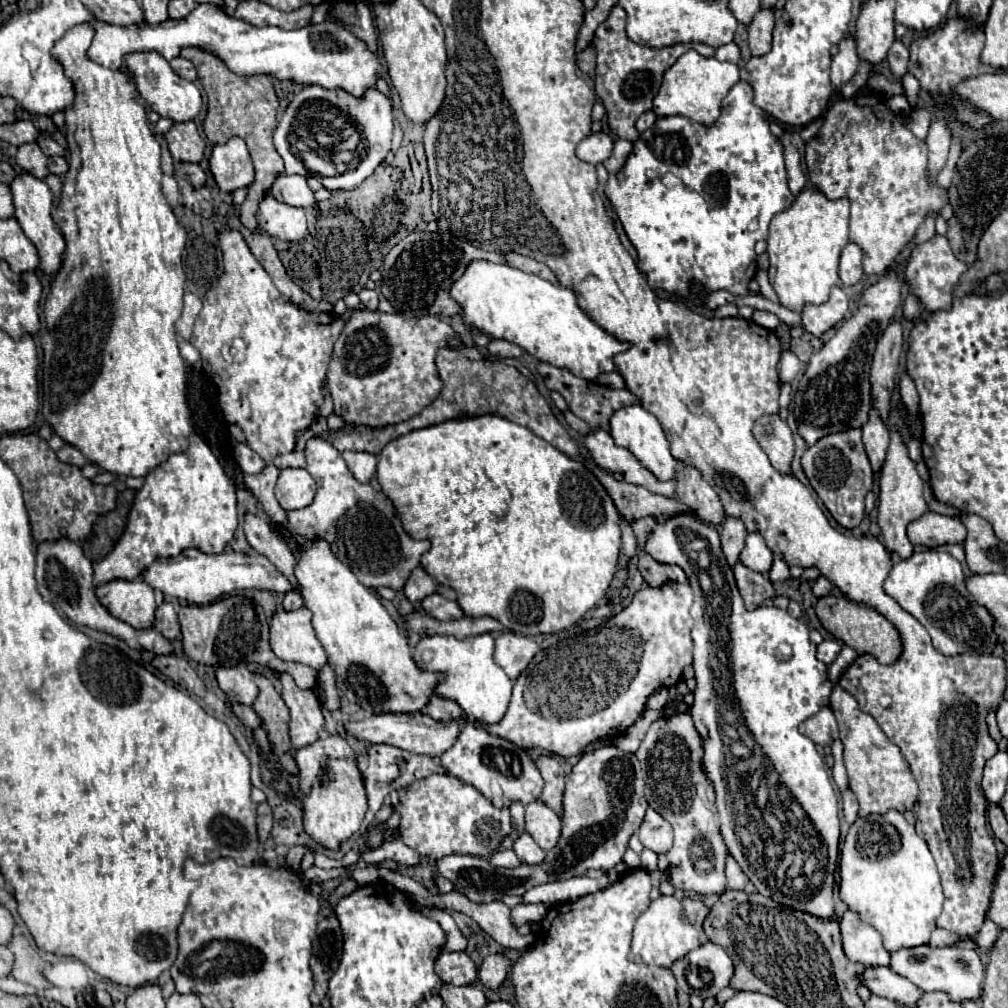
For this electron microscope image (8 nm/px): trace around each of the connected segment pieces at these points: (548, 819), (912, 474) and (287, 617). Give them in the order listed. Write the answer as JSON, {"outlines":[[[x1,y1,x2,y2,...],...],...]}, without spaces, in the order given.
{"outlines":[[[540,799,526,805,526,831,544,849,550,851,560,837,560,817]],[[890,427,890,447,886,453,886,463,880,471,880,495,878,495,878,525,882,529,884,545,900,559,908,559,912,555,912,543,906,537,906,525,918,519,928,511,928,505,922,497,924,481,916,471,916,463,908,455,908,447,896,427]],[[306,607,298,611,278,609,270,619,270,647,284,661,298,661,320,669,326,663,326,653,316,639,310,619,312,613]]]}

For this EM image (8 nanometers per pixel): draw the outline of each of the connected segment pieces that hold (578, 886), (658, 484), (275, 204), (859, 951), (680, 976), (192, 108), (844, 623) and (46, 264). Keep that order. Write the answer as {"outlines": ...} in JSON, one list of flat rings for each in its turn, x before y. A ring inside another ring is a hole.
{"outlines":[[[606,875,598,879,588,879,588,877,574,877,568,881,558,881,558,883,544,883,534,889,530,889,524,897,522,903,560,903,560,901,574,901,580,899,588,893,600,891,609,887,612,882]],[[594,431,586,437,584,441,586,449,590,451,592,459,606,471,618,471,624,475,624,481,632,485,646,487,652,493,664,495,664,497,674,497,676,491,676,479,670,481,658,481,652,471,648,471,628,449,616,447,608,431]],[[266,195,256,213,260,229,282,241,300,241,306,235,306,213,304,209,286,205]],[[854,911,844,913,840,919,840,931,844,953,850,961,872,967,888,967,890,953,882,945,882,935,868,923,862,923]],[[704,943,678,959,670,971,674,973,680,991,706,999,728,985,734,975,734,965,720,945]],[[142,51,142,53,130,53,124,59,126,67,130,69,130,73,136,79,136,87,140,97,146,101,146,105,156,111,160,117,168,117,176,123,180,121,190,121,198,115,200,107,202,107,202,95,198,91,198,87,182,77,178,77,170,63,158,53,158,51]],[[828,595,828,597,818,599,816,615,818,615,818,619,820,619,820,623,822,623,822,627,826,631,830,631,838,641,846,643,848,647,852,647,860,655,870,653,884,665,896,663,900,659,900,655,902,655,902,641,900,641,898,629,894,627,892,621,888,621,884,615,880,615,872,607,854,603,854,601,846,599,846,597]],[[20,173,12,179,10,183,10,191,14,197,14,209,16,209,16,219,22,227,22,231,26,233,26,237,36,245,38,255,40,255,40,269,48,275,54,275,60,269,62,263,62,255,64,255,64,247,66,241,60,233,60,229,54,225,50,211,52,211,52,193,48,189,48,185,42,179,36,179,30,173]]]}

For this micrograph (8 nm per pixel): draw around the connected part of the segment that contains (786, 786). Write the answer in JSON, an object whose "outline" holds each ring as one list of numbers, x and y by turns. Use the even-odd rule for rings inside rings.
{"outline":[[692,513,674,515,664,521,656,519,656,525,644,543,644,551,658,563,682,567,694,591,690,615,694,619,692,655,698,685,694,689,690,715,702,737,702,765,714,785,720,833,728,853,736,859,760,895,794,911,806,911,818,919,834,919,832,893,840,837,838,799,832,787,831,771,816,751,814,741,798,733,802,721,828,705,834,683,826,679,826,665,816,659,816,647,808,641,806,625,778,607,762,605,754,611,746,611,736,589,734,573,722,555,718,531],[786,835,798,845,794,853,800,855,800,861,782,861,782,857,774,855,768,847,772,839,774,843,784,845]]}

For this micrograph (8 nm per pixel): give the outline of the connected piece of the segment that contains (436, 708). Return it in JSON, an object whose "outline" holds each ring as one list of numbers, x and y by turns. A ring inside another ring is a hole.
{"outline":[[430,695,422,713,430,715,432,719,460,719,462,717,462,709,454,701,440,699,436,695]]}

